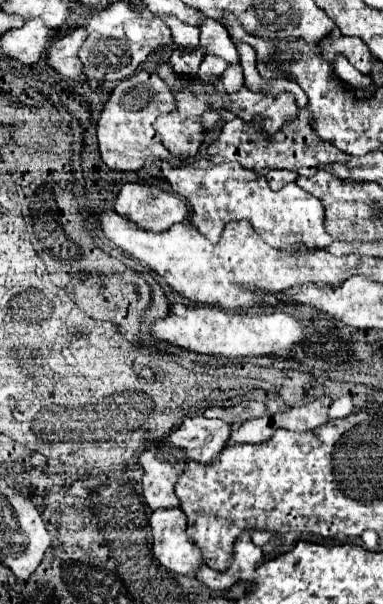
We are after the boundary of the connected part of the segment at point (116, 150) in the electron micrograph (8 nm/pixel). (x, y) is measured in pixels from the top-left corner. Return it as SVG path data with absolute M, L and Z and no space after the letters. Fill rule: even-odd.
M140 70L136 74L132 74L128 80L122 80L110 94L102 116L98 120L98 134L100 134L100 156L104 160L104 164L110 170L140 170L148 156L160 158L170 162L172 166L180 166L182 160L174 154L170 154L162 142L158 140L158 136L154 134L154 120L158 118L158 114L168 114L176 110L176 98L174 92L166 86L166 82L162 82L162 78L158 76L158 72L148 72L148 70Z

